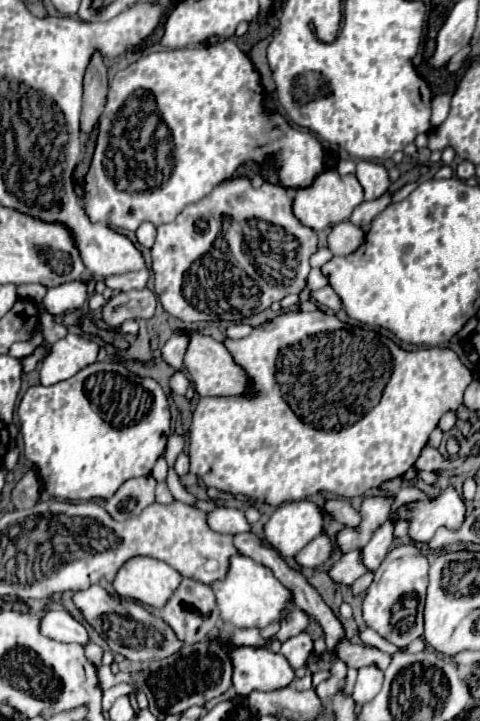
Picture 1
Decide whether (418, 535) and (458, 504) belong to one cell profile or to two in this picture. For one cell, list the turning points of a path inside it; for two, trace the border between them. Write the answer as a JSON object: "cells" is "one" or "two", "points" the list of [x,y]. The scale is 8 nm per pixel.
{"cells":"one","points":[[435,516]]}

